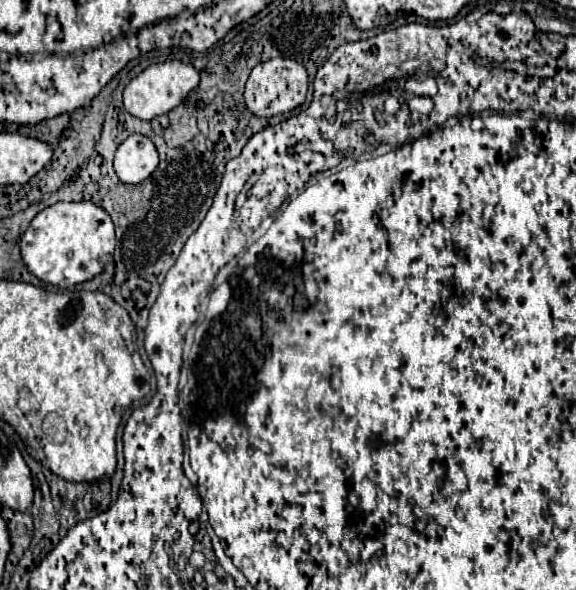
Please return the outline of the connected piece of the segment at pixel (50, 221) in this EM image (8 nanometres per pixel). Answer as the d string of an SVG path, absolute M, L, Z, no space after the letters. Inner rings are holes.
M90 201L54 203L40 211L20 239L20 253L26 269L40 281L70 289L94 279L112 261L114 223L110 215Z

